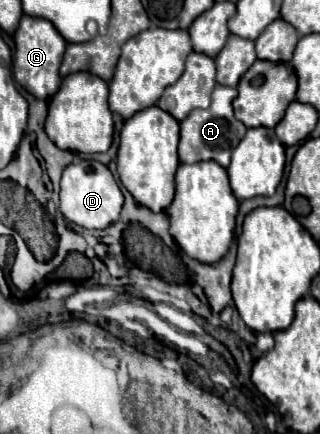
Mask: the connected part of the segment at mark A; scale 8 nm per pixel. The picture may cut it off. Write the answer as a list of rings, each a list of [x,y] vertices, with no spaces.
[[[217,84],[211,94],[211,106],[207,110],[195,108],[189,116],[181,122],[181,142],[179,142],[179,160],[185,164],[193,164],[199,160],[215,160],[223,168],[229,166],[229,158],[233,148],[241,142],[247,128],[241,124],[233,114],[233,98],[237,98],[237,88]]]

